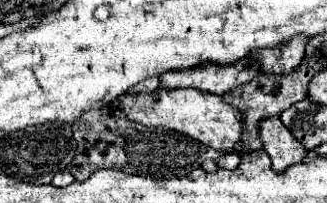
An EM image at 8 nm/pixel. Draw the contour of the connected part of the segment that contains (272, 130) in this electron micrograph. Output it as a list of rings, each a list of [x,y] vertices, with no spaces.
[[[278,116],[260,122],[260,140],[264,150],[272,158],[272,170],[282,172],[292,164],[298,164],[306,156],[306,148],[292,136]]]

